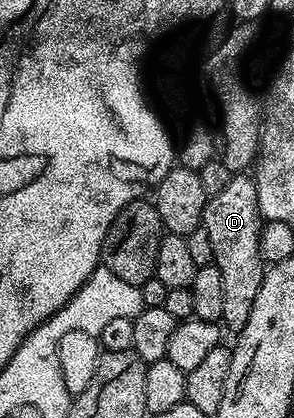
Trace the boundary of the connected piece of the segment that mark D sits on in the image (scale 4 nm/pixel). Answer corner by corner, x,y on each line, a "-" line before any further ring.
237,173
220,193
208,196
203,226
211,237
213,262
223,275
223,313
220,322
226,332
240,333
251,317
251,308
265,280
267,264
261,257
263,216
259,209
257,181
252,174

